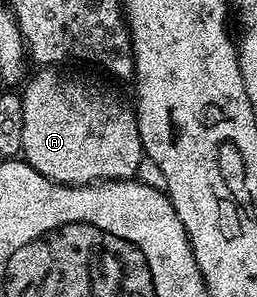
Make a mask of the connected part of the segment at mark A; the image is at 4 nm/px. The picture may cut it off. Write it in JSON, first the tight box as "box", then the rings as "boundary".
{"box":[22,69,145,186],"boundary":[[[40,69],[40,74],[32,73],[31,83],[29,78],[22,87],[22,157],[41,176],[66,186],[135,178],[145,155],[134,109],[109,87],[70,78],[59,70]]]}

